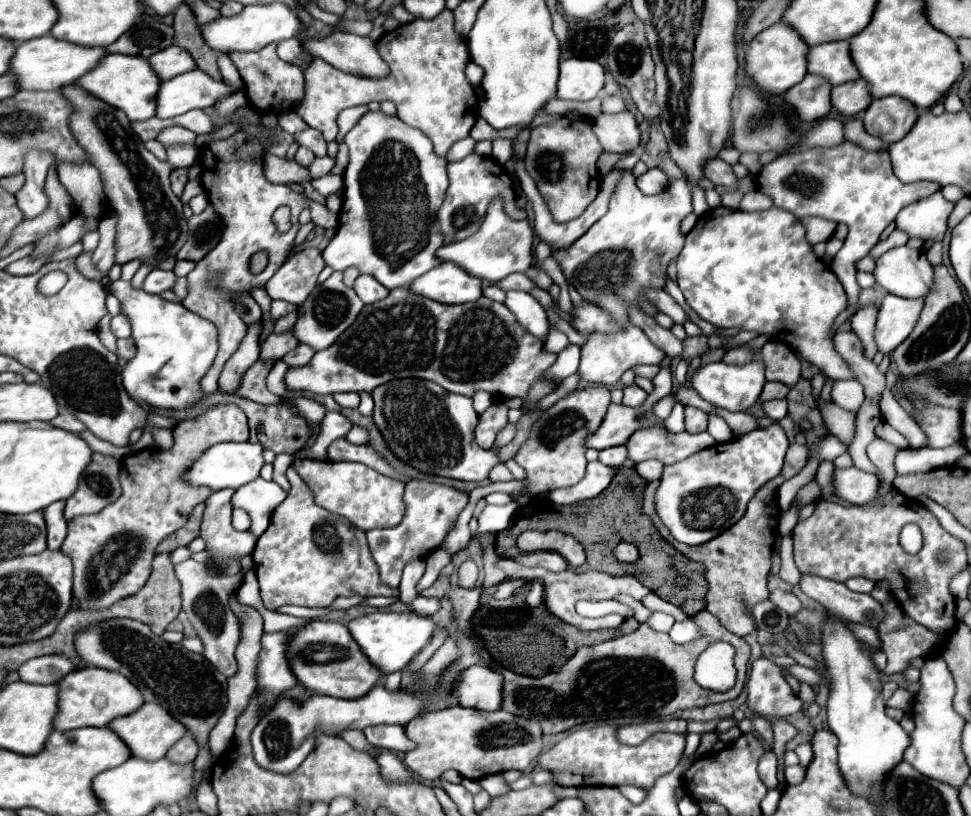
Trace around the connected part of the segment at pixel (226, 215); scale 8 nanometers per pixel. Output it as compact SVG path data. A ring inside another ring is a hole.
M236 132L234 136L230 136L226 140L216 140L216 142L206 144L200 154L204 190L208 194L208 200L212 202L212 206L224 218L224 224L226 224L220 244L208 256L204 256L204 260L200 260L196 264L196 268L188 274L188 296L182 300L182 304L188 310L212 320L212 324L216 324L218 332L220 332L218 354L216 354L210 370L200 380L200 388L204 392L218 390L220 368L224 366L228 356L232 356L232 352L236 350L236 344L240 344L240 340L244 338L246 324L240 320L238 312L234 310L234 304L232 304L234 294L250 294L252 288L264 288L266 282L272 278L272 274L276 274L280 264L284 264L284 260L288 258L288 252L294 246L294 236L300 226L300 210L304 206L310 206L312 222L316 226L324 226L322 204L304 200L300 194L292 192L286 184L272 184L264 176L262 156L270 142L272 142L272 138L254 138L254 136L246 136L242 132ZM282 204L286 204L292 210L292 226L286 233L278 232L276 226L272 224L272 214ZM258 250L268 252L268 266L262 274L254 276L248 270L248 260Z

